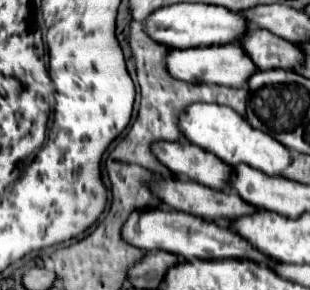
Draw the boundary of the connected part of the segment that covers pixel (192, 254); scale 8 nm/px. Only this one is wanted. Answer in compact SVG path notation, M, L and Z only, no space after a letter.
M146 208L146 210L134 210L128 220L122 226L122 240L130 246L140 248L142 252L150 250L166 250L176 256L184 258L252 258L254 262L262 262L268 266L274 266L274 262L266 260L262 254L258 254L244 238L234 234L234 230L224 228L216 222L208 222L204 218L178 212L178 210L164 210L164 208Z

